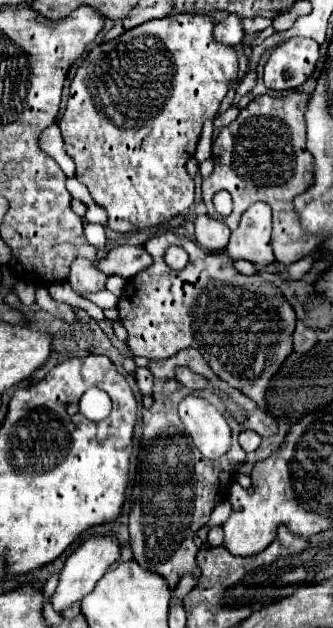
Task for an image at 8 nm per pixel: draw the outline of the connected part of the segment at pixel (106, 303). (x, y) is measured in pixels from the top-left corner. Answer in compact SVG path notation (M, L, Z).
M107 289L105 291L97 291L97 293L89 293L89 295L83 295L83 297L93 301L95 305L99 305L101 309L117 309L117 303L119 303L119 299Z

